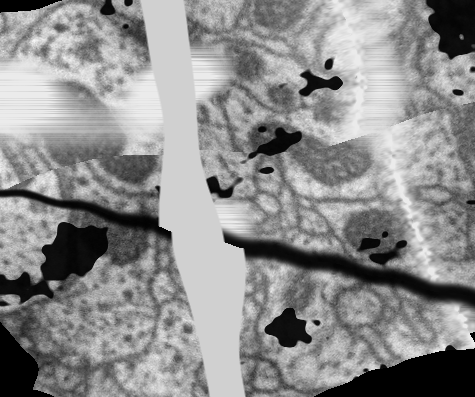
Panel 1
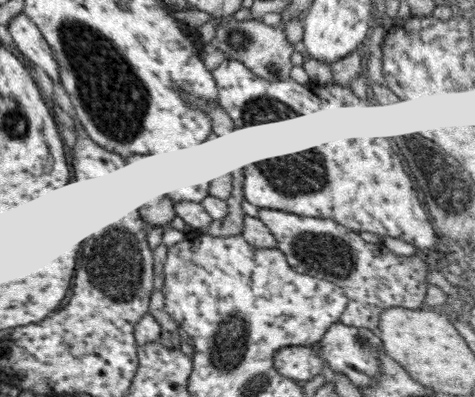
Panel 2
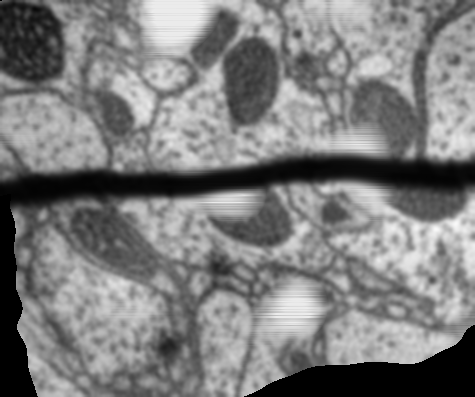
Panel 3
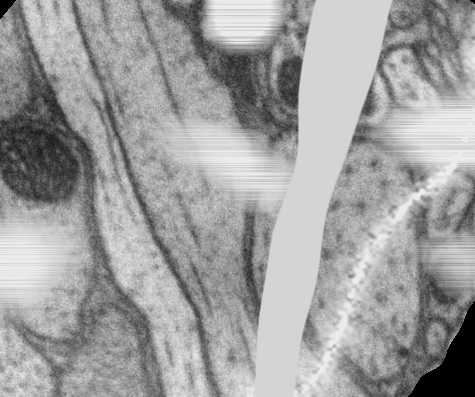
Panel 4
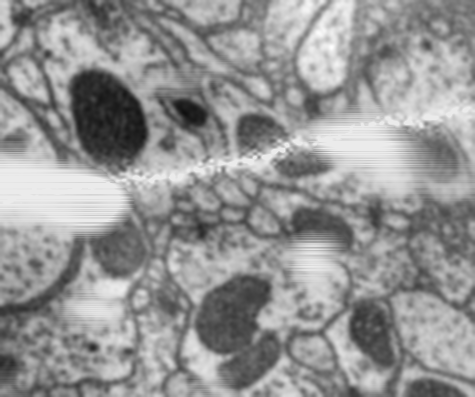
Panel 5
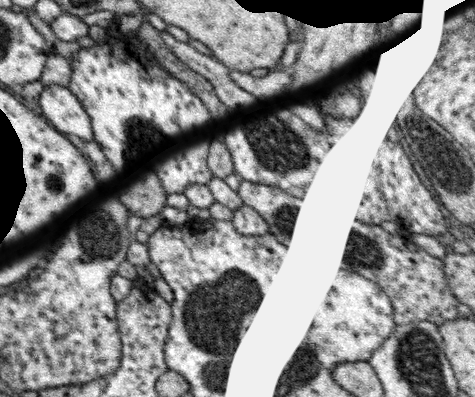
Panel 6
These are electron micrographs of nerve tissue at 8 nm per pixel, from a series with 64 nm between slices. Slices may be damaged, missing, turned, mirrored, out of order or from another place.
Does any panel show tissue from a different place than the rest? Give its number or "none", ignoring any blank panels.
4

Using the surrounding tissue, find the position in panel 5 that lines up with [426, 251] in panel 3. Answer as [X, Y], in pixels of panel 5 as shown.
[117, 44]

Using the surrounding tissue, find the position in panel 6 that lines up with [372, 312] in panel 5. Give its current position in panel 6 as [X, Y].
[420, 341]

